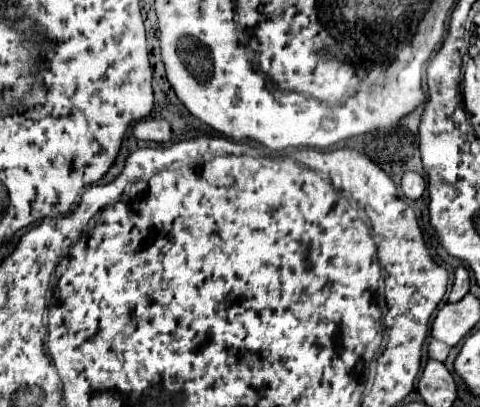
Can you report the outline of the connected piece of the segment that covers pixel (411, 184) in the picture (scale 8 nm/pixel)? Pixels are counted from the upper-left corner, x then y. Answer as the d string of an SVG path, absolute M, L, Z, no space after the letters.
M406 172L406 174L402 176L400 188L402 188L402 192L404 192L406 198L418 200L418 198L422 196L422 192L426 190L426 182L424 182L424 178L422 178L420 174L416 174L416 172Z

